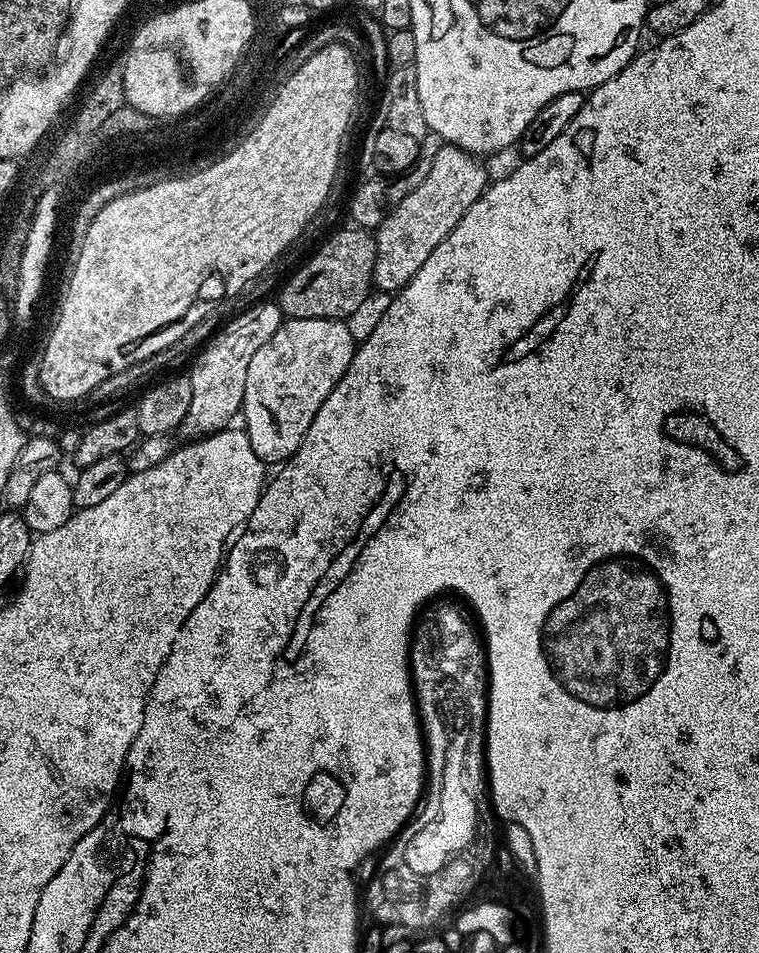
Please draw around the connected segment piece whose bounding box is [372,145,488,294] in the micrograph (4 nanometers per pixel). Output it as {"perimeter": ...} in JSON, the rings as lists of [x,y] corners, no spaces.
{"perimeter":[[[444,145],[439,148],[423,184],[415,187],[375,231],[376,258],[372,278],[377,291],[395,294],[403,289],[434,252],[434,247],[461,221],[488,185],[486,170],[481,164],[473,154],[458,147]]]}

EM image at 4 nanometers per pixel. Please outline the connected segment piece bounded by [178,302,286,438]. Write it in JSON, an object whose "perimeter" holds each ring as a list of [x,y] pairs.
{"perimeter":[[[256,302],[245,312],[240,312],[233,318],[232,324],[225,323],[213,335],[212,339],[196,353],[191,361],[190,375],[190,410],[186,410],[186,418],[178,429],[184,438],[203,438],[219,432],[231,425],[237,419],[238,413],[244,407],[246,394],[246,369],[250,367],[250,358],[258,350],[258,346],[270,342],[274,330],[278,330],[286,317],[280,311],[279,303]]]}

